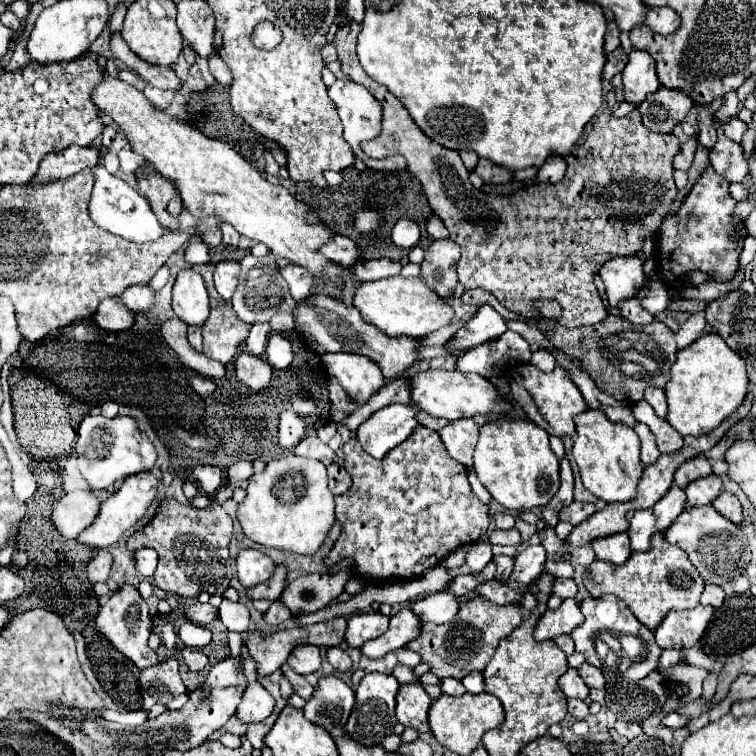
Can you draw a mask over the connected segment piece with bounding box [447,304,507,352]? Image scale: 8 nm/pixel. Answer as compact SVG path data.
M485 304L477 310L477 314L467 324L463 324L447 340L447 344L449 344L451 352L459 352L459 350L471 348L475 344L483 344L487 340L493 340L495 336L503 334L503 330L507 330L503 316L495 308Z

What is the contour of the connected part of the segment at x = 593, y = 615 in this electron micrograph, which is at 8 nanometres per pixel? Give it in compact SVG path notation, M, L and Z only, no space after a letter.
M611 594L601 596L601 598L591 598L591 596L589 596L589 598L583 598L583 600L579 602L579 608L581 608L583 616L585 616L585 622L571 632L571 638L573 638L573 642L575 642L575 652L583 652L589 664L593 664L593 666L597 666L597 668L605 668L605 664L603 664L601 658L597 656L597 650L595 650L593 640L595 640L595 636L601 634L601 632L613 632L613 634L633 634L633 636L641 638L643 644L645 644L645 652L647 652L647 672L655 670L655 660L659 658L661 648L657 648L657 644L655 644L655 640L653 640L653 632L651 632L649 628L645 628L645 626L635 618L635 614L627 608L627 604L623 604L623 600L619 600L617 596L611 596Z

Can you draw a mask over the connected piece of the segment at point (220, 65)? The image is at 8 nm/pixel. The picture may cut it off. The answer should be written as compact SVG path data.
M211 54L209 56L209 70L213 74L213 78L223 84L223 86L229 86L231 84L231 72L227 68L227 64L221 60L219 54Z

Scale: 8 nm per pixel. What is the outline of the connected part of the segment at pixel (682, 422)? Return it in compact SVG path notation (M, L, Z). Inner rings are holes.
M703 334L691 346L677 350L677 360L671 366L671 380L665 388L669 404L667 422L683 436L707 434L743 404L747 384L745 360L731 350L721 336Z

